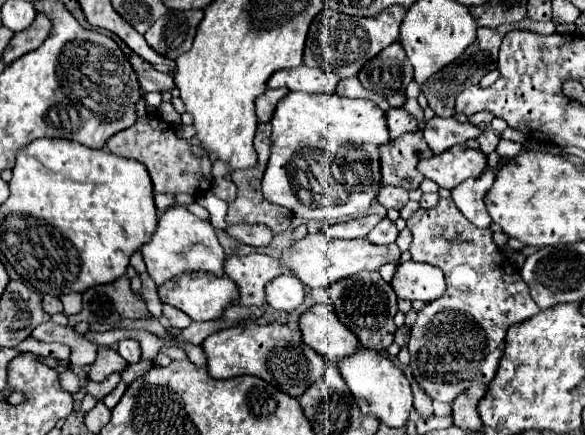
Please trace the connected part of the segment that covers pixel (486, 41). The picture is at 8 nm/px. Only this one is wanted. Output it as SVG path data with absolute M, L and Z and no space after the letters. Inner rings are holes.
M528 17L520 25L500 25L496 29L480 27L476 41L456 61L452 61L452 65L446 65L442 71L438 71L434 77L430 77L428 83L422 87L422 93L428 97L430 109L434 109L434 113L438 117L452 117L454 115L454 99L456 99L456 95L462 89L466 89L468 85L476 85L488 71L496 69L496 65L498 65L498 49L500 49L502 37L514 27L530 29L530 31L536 31L536 33L554 33L554 23L552 21L532 21Z

